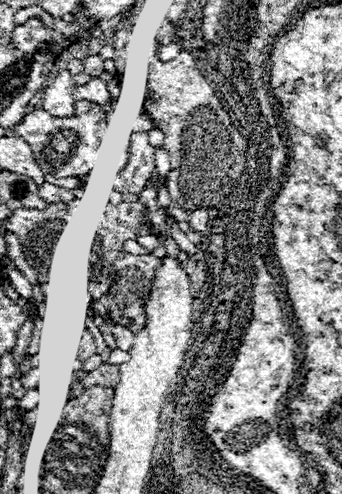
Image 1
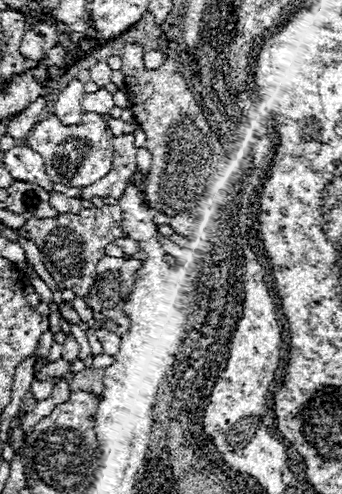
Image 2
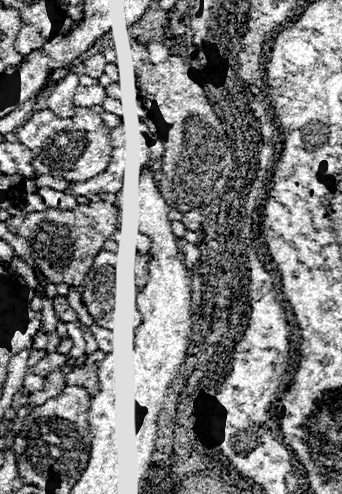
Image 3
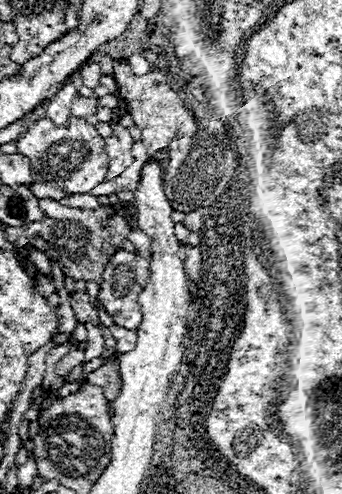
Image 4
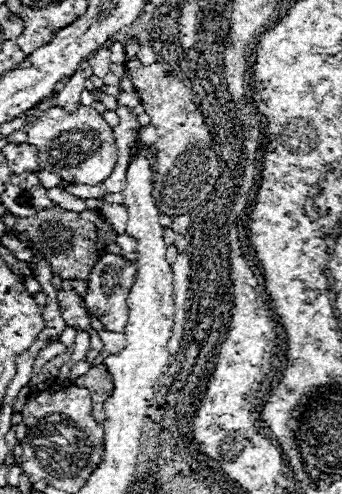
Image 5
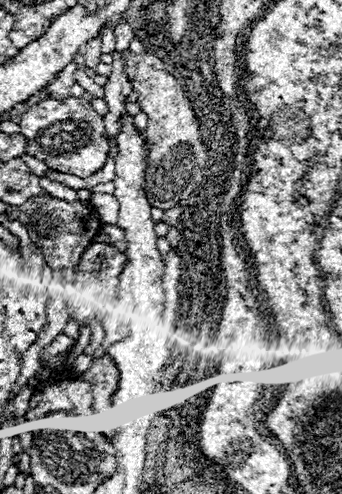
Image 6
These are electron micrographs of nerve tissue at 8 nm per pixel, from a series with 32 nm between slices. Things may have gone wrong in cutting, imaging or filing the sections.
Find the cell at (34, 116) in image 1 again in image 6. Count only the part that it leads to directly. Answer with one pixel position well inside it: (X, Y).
(68, 135)

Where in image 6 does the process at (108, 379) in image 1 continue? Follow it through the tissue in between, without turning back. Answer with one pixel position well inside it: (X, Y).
(103, 374)

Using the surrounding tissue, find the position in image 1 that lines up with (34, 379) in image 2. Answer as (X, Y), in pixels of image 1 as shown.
(19, 369)

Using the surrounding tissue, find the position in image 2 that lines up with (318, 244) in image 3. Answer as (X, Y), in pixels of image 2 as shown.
(309, 239)

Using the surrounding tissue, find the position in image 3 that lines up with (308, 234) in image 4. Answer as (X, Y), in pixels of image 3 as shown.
(311, 244)

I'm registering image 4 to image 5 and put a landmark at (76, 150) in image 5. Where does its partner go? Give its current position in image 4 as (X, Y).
(66, 161)

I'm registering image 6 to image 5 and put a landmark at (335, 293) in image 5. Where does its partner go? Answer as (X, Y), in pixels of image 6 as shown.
(326, 281)

